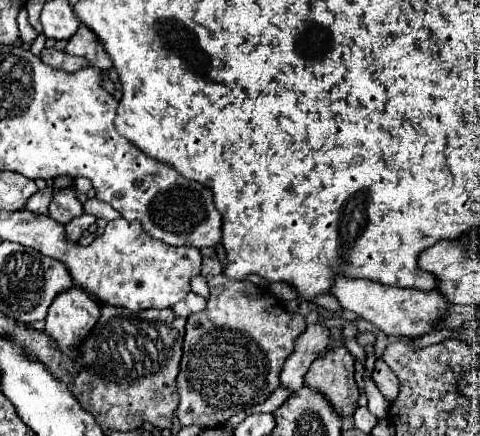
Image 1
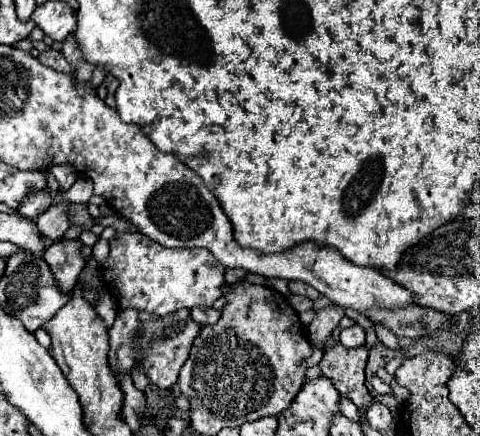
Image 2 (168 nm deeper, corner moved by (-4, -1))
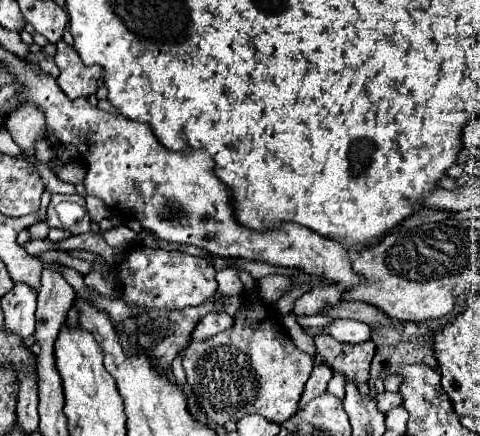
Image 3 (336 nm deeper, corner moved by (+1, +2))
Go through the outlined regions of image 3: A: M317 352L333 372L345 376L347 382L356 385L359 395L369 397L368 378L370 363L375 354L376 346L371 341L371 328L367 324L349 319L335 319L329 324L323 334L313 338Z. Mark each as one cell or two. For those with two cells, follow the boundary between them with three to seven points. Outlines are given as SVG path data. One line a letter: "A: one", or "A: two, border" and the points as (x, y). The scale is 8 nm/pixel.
A: two, border (324, 332), (329, 333), (339, 341), (348, 343), (360, 343), (370, 339)

